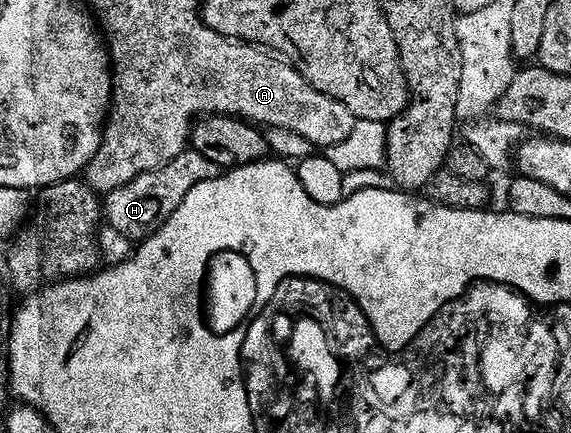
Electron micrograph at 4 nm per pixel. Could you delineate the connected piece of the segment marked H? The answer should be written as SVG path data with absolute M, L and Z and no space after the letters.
M188 151L177 155L169 163L165 163L160 169L154 169L148 173L137 175L133 183L125 183L125 187L117 187L117 191L106 194L105 197L105 221L112 225L121 235L125 235L132 243L142 243L152 237L171 216L185 203L185 195L193 191L206 181L212 181L223 176L224 169L205 155Z

